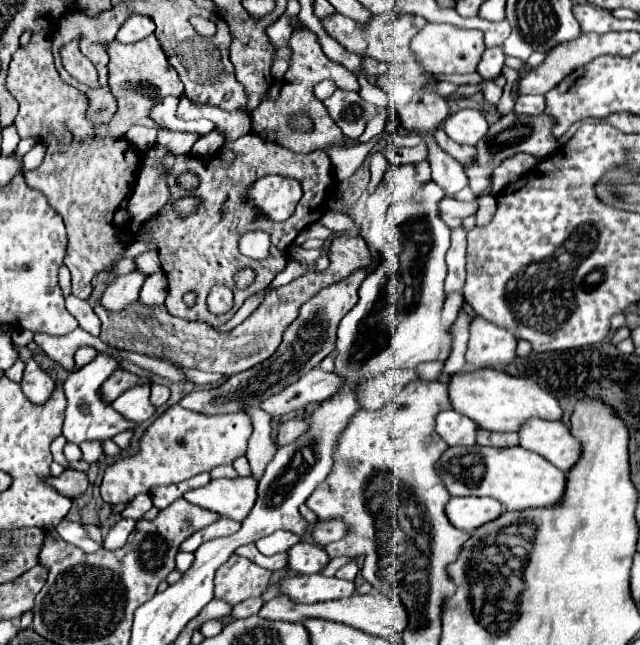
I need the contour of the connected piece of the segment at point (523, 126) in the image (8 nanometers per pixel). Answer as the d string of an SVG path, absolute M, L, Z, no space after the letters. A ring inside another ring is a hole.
M507 115L507 117L501 117L497 123L493 123L487 131L487 135L477 143L477 163L467 167L467 177L469 177L469 185L473 189L475 195L479 195L481 191L487 189L487 185L491 185L491 173L493 169L507 157L513 157L517 153L529 153L533 155L537 161L553 155L557 151L557 139L553 137L551 133L553 129L553 119L547 117L547 115L535 115L535 117L529 117L529 115Z

